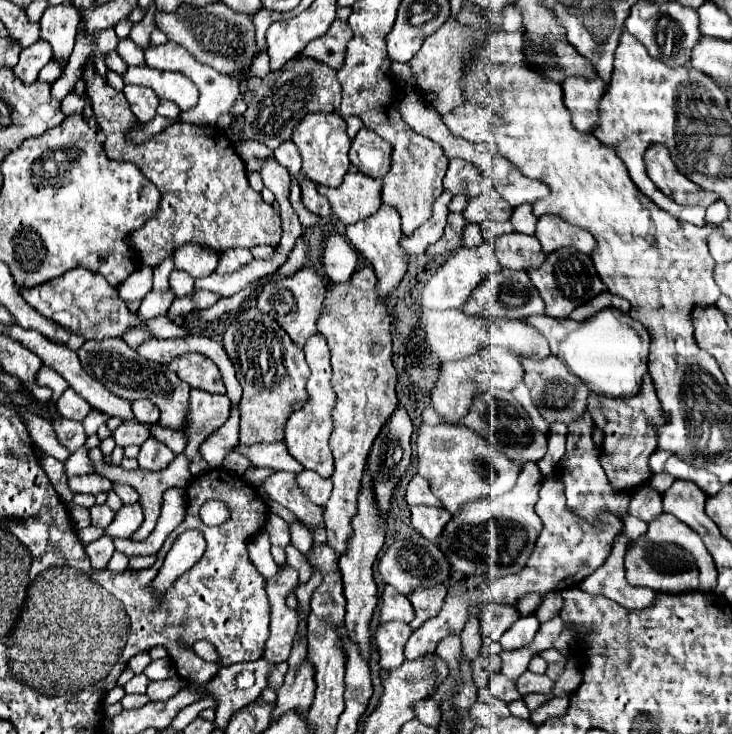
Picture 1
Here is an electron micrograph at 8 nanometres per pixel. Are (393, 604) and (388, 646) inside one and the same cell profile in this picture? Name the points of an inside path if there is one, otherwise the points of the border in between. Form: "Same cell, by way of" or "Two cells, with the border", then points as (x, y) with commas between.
Two cells, with the border (380, 623), (387, 623), (393, 620), (398, 620), (409, 624)

